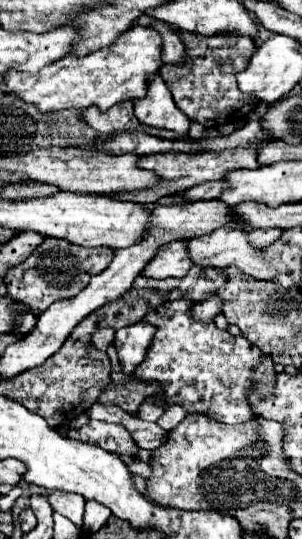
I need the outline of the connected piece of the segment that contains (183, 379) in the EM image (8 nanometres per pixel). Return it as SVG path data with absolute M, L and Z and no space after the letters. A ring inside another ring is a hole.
M173 300L147 312L143 322L155 326L155 338L145 360L135 370L135 378L155 384L169 382L169 386L159 386L159 392L165 396L163 404L179 404L187 410L187 414L201 412L223 424L241 424L251 420L253 412L245 400L245 394L251 384L257 386L259 382L265 392L273 388L271 384L275 384L275 370L271 356L261 352L243 336L237 338L231 332L217 328L213 320L195 320L191 316L191 308L191 300ZM187 386L193 386L193 402L185 390Z

